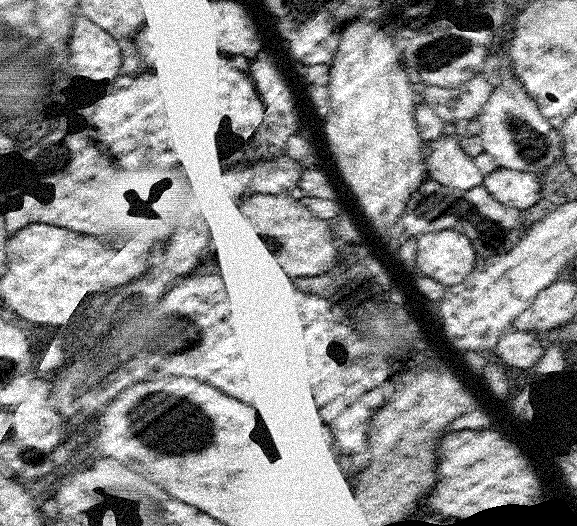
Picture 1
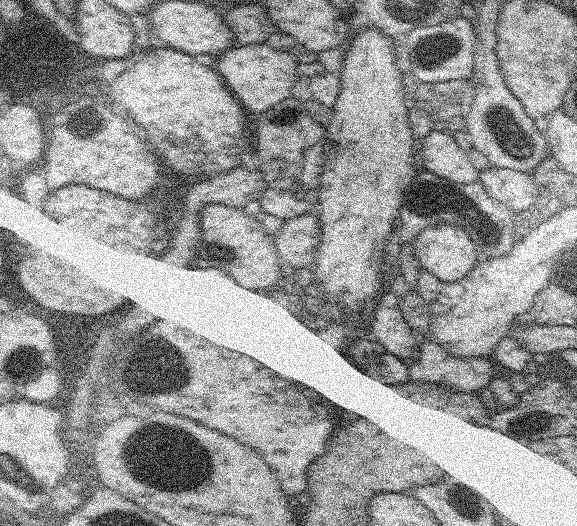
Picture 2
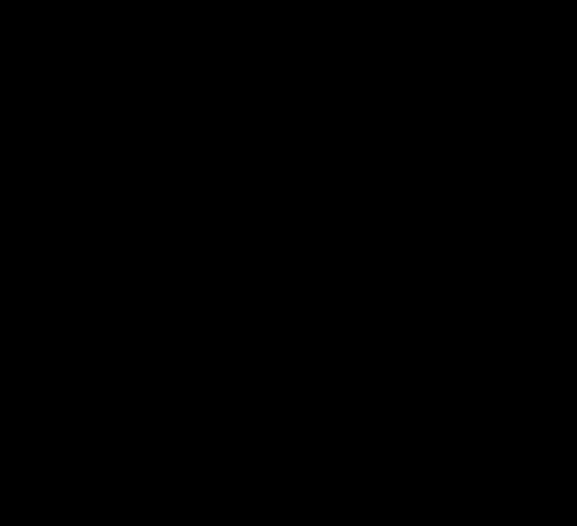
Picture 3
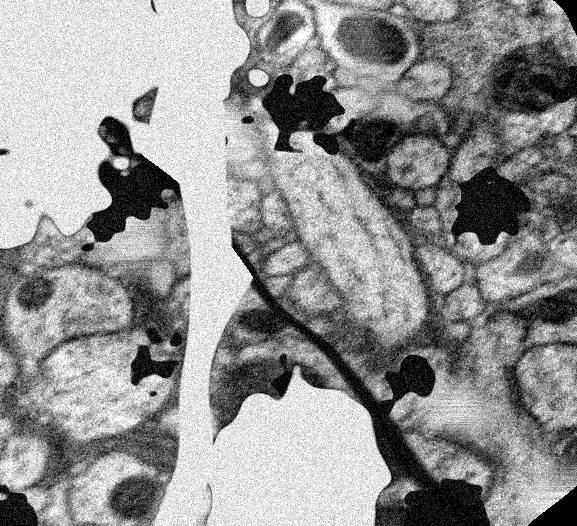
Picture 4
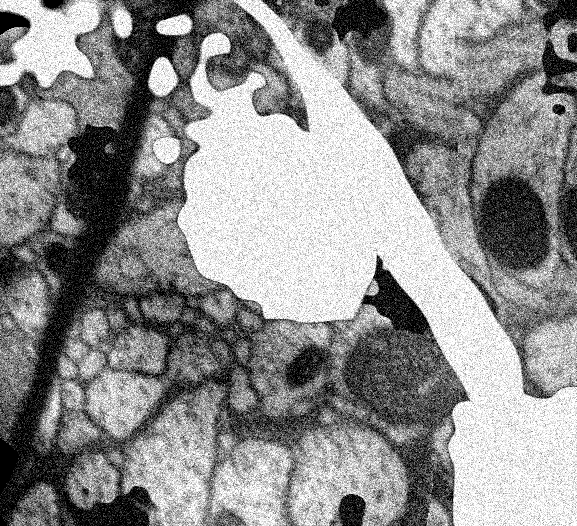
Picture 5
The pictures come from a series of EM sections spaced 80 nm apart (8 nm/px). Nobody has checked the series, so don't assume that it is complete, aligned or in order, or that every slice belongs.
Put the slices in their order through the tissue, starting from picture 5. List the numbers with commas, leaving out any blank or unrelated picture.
5, 4, 2, 1

